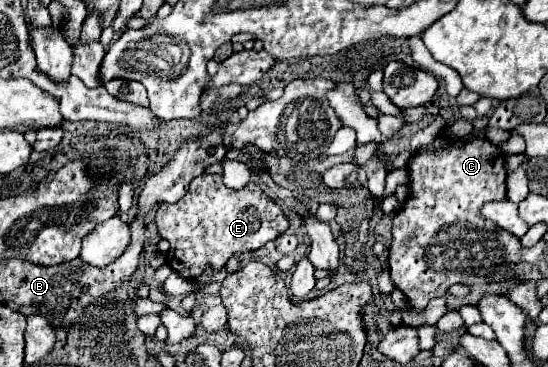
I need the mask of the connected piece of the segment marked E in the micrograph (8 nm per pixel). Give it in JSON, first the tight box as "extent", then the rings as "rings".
{"extent":[154,174,288,280],"rings":[[[220,174],[194,178],[188,192],[176,204],[160,204],[154,222],[158,234],[170,242],[166,262],[188,280],[208,272],[208,266],[212,272],[220,270],[232,254],[258,250],[288,228],[288,220],[280,206],[256,184],[250,182],[240,190],[230,190],[224,186]]]}

